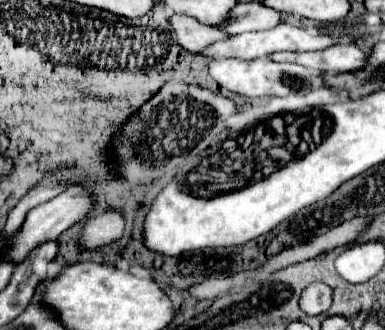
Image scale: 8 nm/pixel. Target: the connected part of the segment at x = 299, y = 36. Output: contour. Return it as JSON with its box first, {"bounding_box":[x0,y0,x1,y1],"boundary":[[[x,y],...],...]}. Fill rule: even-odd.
{"bounding_box":[203,25,351,59],"boundary":[[[279,25],[273,27],[271,31],[255,31],[255,33],[241,33],[241,35],[233,35],[231,39],[223,41],[223,43],[215,43],[213,47],[209,47],[207,51],[203,51],[203,55],[209,55],[213,59],[217,57],[237,57],[237,59],[259,59],[259,57],[267,57],[275,51],[313,51],[313,49],[323,49],[329,47],[331,43],[339,43],[339,41],[351,41],[349,37],[333,37],[333,35],[321,35],[321,37],[311,37],[305,29],[301,27],[293,27],[293,25]]]}

